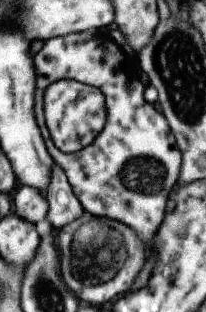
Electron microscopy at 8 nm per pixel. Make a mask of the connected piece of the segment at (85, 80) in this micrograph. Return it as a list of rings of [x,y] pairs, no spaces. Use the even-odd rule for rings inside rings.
[[[85,31],[85,32],[74,32],[69,33],[65,36],[54,36],[48,38],[43,42],[43,47],[39,49],[39,52],[35,54],[32,59],[35,69],[35,94],[34,94],[34,101],[35,104],[33,105],[33,113],[36,120],[36,125],[38,126],[41,138],[43,139],[43,144],[47,154],[52,158],[52,161],[55,164],[58,164],[59,167],[62,168],[63,174],[71,187],[72,193],[76,196],[76,199],[79,201],[81,208],[84,212],[88,212],[90,215],[99,218],[108,218],[114,220],[115,222],[120,222],[122,225],[129,227],[143,242],[151,243],[153,237],[155,237],[155,233],[158,231],[160,224],[163,222],[164,214],[167,212],[168,207],[170,205],[169,196],[175,186],[177,185],[178,174],[180,171],[180,152],[176,147],[174,138],[172,137],[170,128],[168,124],[164,120],[164,116],[162,113],[157,113],[154,107],[147,103],[143,98],[144,94],[144,85],[139,83],[138,79],[135,77],[136,69],[134,68],[134,63],[129,61],[121,51],[119,47],[119,42],[116,36],[105,36],[102,32],[92,32],[92,31]],[[61,79],[69,79],[77,81],[78,83],[95,87],[99,92],[100,95],[104,98],[104,109],[105,109],[105,124],[101,129],[101,132],[89,143],[86,147],[80,149],[80,151],[65,154],[59,151],[57,147],[51,142],[49,131],[47,130],[47,126],[45,124],[45,116],[43,114],[43,93],[44,90],[51,84]]]

